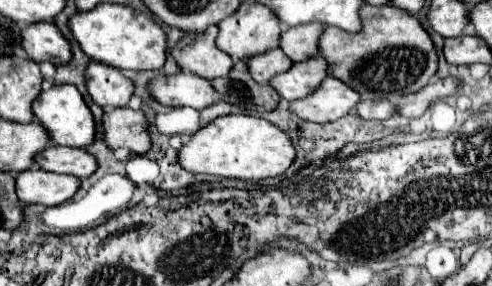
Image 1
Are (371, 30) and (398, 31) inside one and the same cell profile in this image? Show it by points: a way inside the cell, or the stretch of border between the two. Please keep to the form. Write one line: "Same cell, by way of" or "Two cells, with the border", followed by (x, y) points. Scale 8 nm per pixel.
Same cell, by way of (392, 28)

